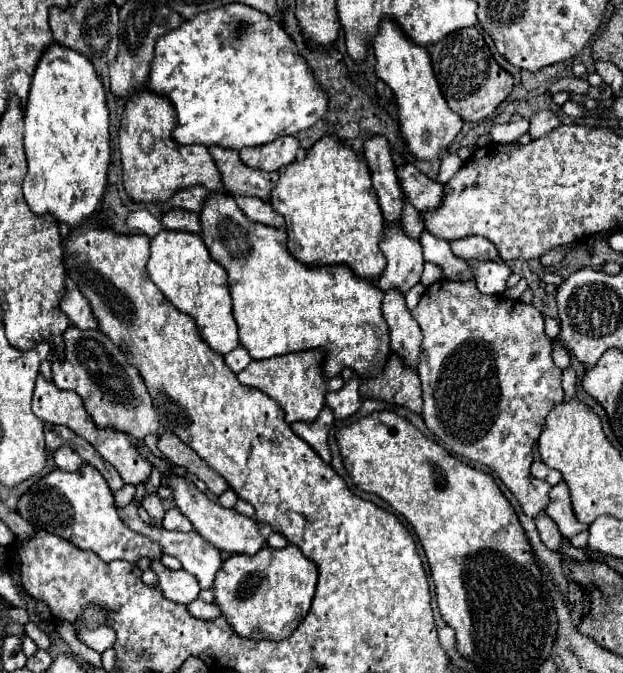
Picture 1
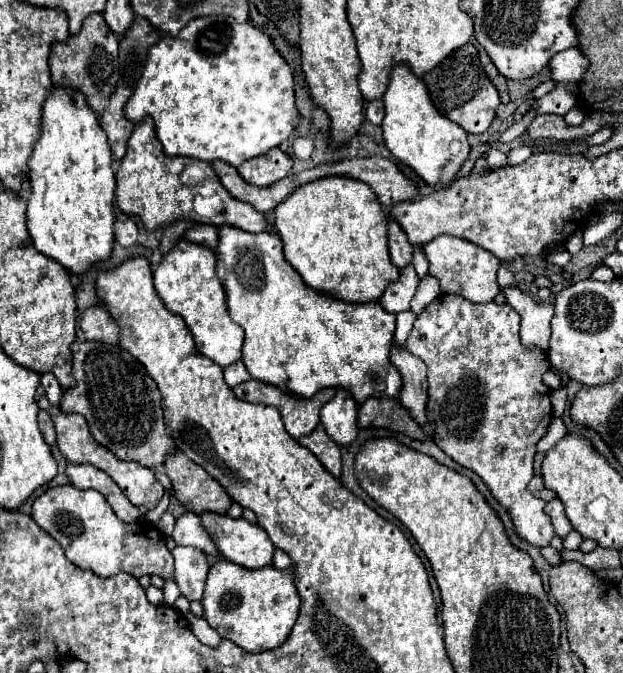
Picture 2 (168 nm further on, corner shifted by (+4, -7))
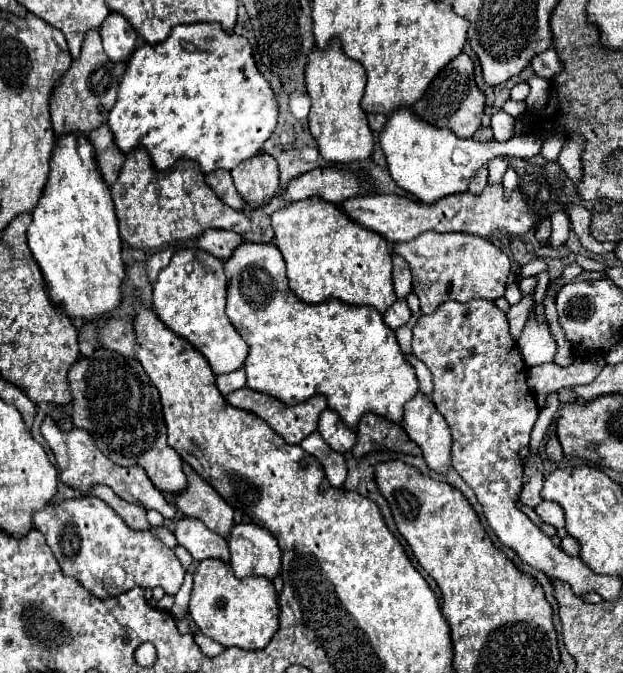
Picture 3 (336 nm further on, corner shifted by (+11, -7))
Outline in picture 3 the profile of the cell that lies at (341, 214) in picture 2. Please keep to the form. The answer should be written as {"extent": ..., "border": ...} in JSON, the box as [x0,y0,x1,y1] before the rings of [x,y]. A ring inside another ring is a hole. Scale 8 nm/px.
{"extent":[272,197,396,313],"border":[[[318,197],[302,199],[296,203],[290,203],[278,211],[272,213],[272,229],[276,233],[274,245],[280,249],[286,269],[288,269],[288,283],[290,289],[296,293],[298,299],[308,303],[322,303],[326,299],[340,299],[350,305],[372,305],[380,313],[384,313],[396,299],[394,287],[392,287],[392,247],[390,243],[350,219],[338,205],[324,203]]]}

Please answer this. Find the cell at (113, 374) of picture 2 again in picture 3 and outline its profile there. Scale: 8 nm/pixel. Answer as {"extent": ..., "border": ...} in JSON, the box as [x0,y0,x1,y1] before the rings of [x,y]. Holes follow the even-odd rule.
{"extent":[68,347,186,493],"border":[[[98,347],[92,357],[80,357],[68,371],[72,389],[72,423],[86,429],[96,447],[116,465],[142,465],[150,481],[168,493],[186,487],[180,455],[166,443],[166,425],[158,389],[134,357]]]}

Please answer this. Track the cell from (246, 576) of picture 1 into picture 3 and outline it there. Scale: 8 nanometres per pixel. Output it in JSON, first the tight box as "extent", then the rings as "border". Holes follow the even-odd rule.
{"extent":[190,559,280,649],"border":[[[206,559],[194,573],[190,615],[198,629],[224,647],[262,649],[280,627],[278,593],[268,577],[236,579],[232,567],[220,559]]]}

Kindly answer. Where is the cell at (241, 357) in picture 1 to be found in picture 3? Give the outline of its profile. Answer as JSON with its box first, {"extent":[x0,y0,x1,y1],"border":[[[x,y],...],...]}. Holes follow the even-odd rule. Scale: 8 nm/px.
{"extent":[216,369,246,395],"border":[[[236,369],[232,373],[226,373],[226,375],[218,375],[216,377],[216,385],[220,389],[222,395],[228,395],[230,391],[236,391],[236,389],[242,389],[246,385],[246,375],[244,375],[244,369]]]}

